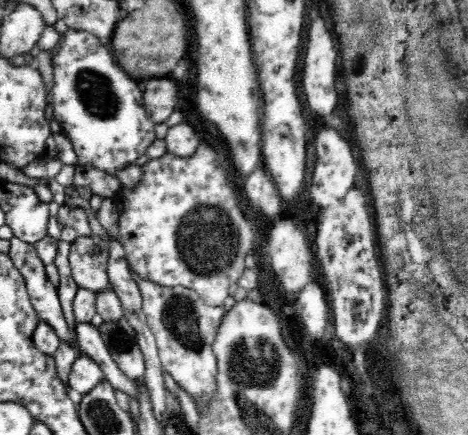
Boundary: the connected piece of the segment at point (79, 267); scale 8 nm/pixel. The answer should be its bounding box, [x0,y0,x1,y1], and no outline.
[70,236,110,292]

